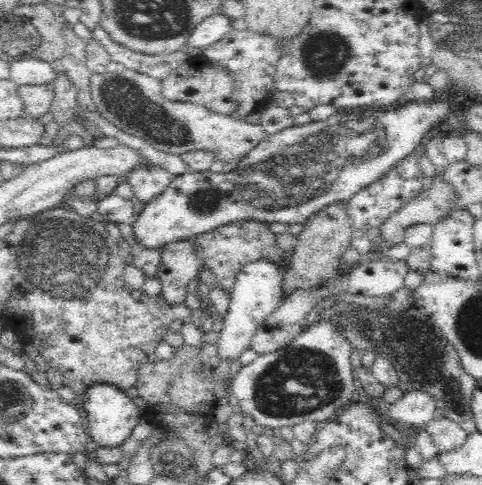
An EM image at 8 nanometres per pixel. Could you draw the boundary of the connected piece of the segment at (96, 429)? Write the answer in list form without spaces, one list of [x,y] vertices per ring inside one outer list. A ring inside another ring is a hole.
[[[108,383],[91,384],[80,397],[81,412],[89,438],[99,447],[116,448],[122,446],[138,422],[142,410],[134,405],[121,388]]]

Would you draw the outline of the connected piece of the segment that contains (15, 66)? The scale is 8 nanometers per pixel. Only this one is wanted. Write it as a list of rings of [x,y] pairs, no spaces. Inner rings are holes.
[[[31,55],[9,60],[9,79],[20,86],[45,85],[55,79],[51,63]]]

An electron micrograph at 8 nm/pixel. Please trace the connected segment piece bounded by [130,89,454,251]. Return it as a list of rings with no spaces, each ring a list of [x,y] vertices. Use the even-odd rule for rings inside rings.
[[[450,89],[442,94],[436,94],[446,101],[424,103],[423,101],[407,102],[395,109],[386,111],[335,110],[335,113],[323,121],[311,122],[305,125],[294,125],[280,130],[267,139],[262,139],[238,166],[231,172],[214,173],[196,171],[181,174],[159,196],[146,202],[144,208],[130,223],[132,235],[142,248],[158,250],[172,243],[192,240],[194,237],[210,233],[232,222],[258,221],[268,223],[306,224],[319,210],[334,202],[350,201],[358,192],[371,186],[383,178],[400,160],[414,153],[422,156],[426,152],[425,139],[429,130],[435,124],[444,123],[450,108],[448,97],[454,96]]]

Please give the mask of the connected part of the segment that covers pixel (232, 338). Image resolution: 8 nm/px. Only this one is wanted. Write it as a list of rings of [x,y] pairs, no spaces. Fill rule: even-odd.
[[[265,260],[250,262],[240,270],[233,286],[230,305],[227,313],[224,315],[224,326],[217,342],[218,353],[221,359],[238,359],[238,356],[246,348],[249,348],[249,342],[252,336],[254,336],[253,332],[258,328],[258,325],[262,324],[266,317],[270,316],[280,306],[285,292],[282,285],[285,272],[286,268],[280,268]]]

